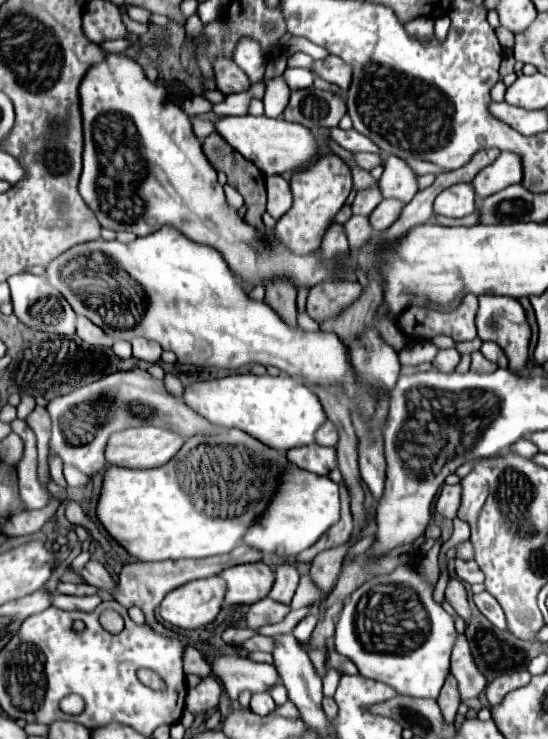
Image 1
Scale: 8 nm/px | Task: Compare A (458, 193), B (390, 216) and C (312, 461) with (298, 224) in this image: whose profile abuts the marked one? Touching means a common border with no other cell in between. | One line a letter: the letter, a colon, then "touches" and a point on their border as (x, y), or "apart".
A: apart
B: apart
C: apart

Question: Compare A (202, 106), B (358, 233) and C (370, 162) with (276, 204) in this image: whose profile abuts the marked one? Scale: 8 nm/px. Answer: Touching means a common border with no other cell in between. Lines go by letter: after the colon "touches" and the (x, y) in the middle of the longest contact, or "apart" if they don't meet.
A: apart
B: apart
C: apart

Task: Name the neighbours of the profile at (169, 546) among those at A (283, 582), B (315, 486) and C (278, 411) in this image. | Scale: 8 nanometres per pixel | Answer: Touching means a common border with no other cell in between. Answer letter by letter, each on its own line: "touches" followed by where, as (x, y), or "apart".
A: apart
B: touches (268, 506)
C: touches (255, 438)

